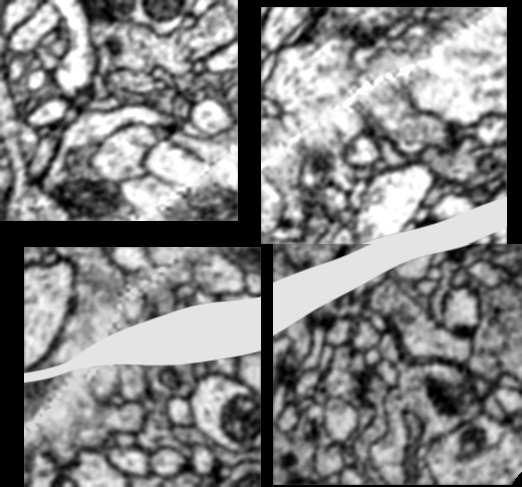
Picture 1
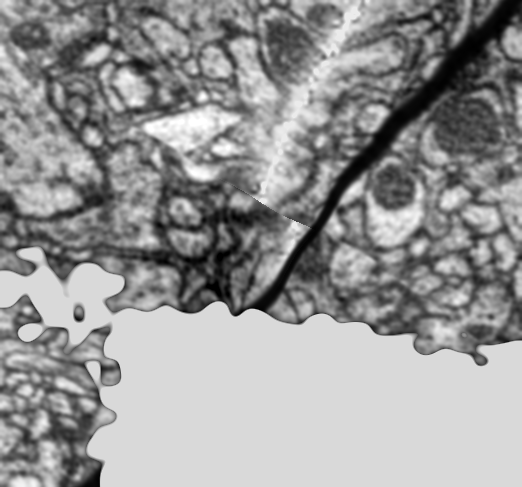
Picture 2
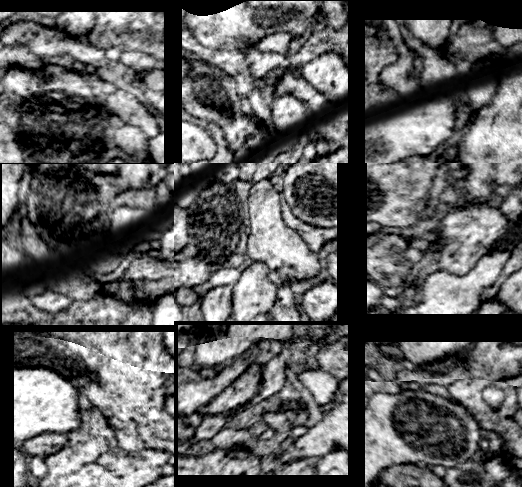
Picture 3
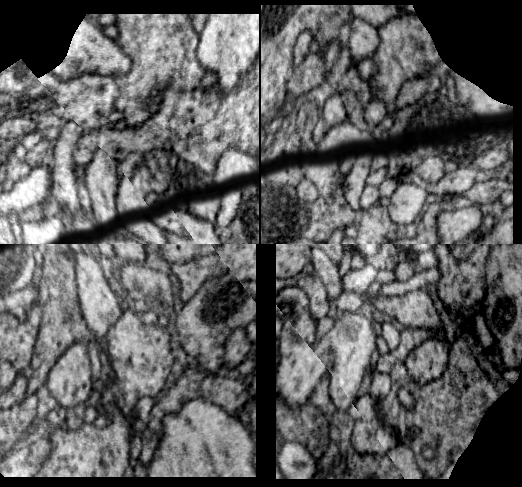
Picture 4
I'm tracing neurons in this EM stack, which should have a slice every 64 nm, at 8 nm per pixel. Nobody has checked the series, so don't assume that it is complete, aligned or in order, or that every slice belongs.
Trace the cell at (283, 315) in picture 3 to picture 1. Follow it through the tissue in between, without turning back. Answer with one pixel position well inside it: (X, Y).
(201, 149)

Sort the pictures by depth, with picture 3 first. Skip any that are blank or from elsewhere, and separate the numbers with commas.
3, 4, 1, 2

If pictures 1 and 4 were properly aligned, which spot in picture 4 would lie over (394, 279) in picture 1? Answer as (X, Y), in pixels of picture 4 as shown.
(368, 309)

